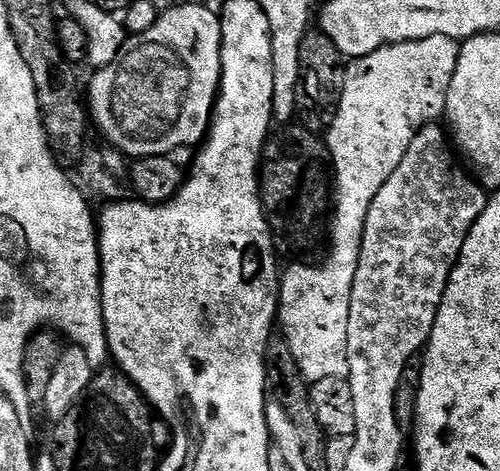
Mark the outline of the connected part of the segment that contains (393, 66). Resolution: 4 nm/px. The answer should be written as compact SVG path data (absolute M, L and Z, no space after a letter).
M433 36L407 40L403 44L390 44L381 50L373 50L373 54L352 59L347 64L345 90L341 94L339 109L325 133L325 143L331 151L335 174L333 219L329 229L331 253L320 268L295 264L288 272L286 269L279 285L277 320L281 325L281 334L289 342L289 350L293 350L297 366L301 366L301 374L309 382L348 375L349 302L353 294L353 278L357 278L357 262L361 258L361 242L365 234L365 218L369 218L369 206L373 206L377 190L389 182L389 174L401 166L401 158L405 158L405 150L409 150L415 135L446 113L449 82L453 78L453 70L457 70L460 47L458 40Z

